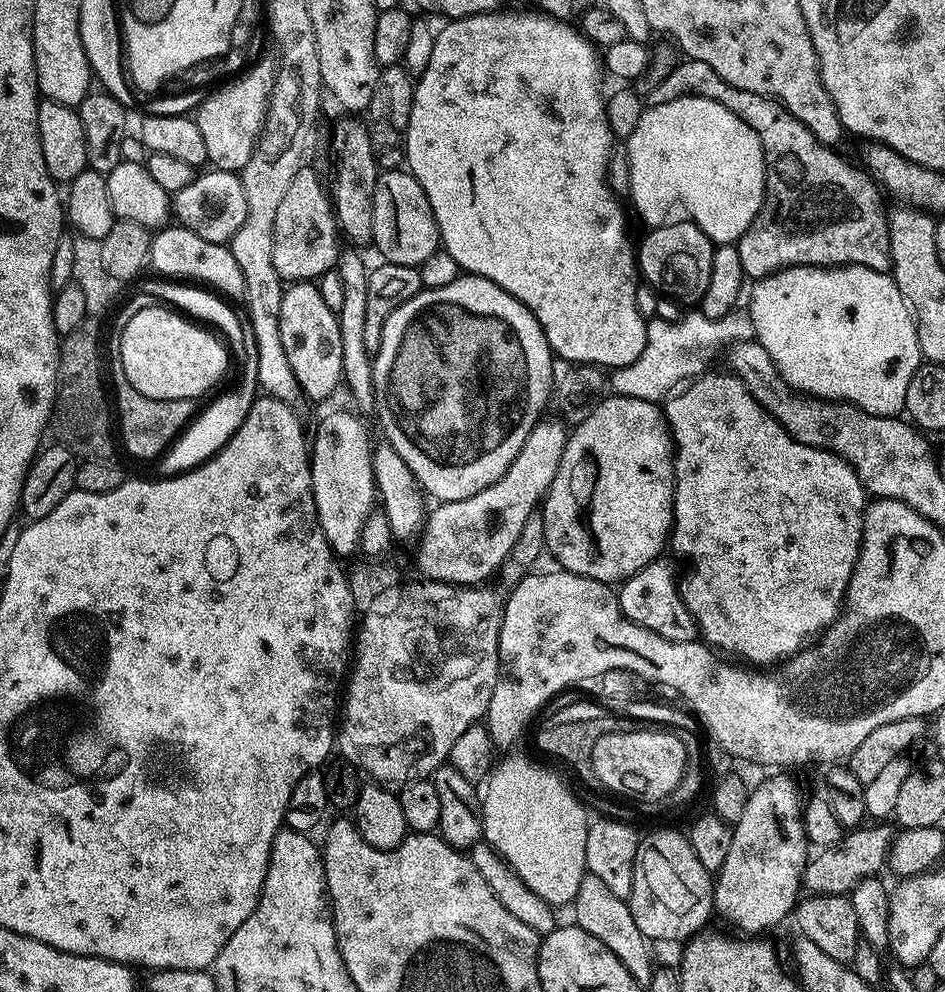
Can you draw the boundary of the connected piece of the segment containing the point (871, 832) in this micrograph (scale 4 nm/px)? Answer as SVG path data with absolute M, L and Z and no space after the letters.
M886 824L861 826L845 833L843 839L830 847L821 849L809 861L804 870L803 885L817 895L843 895L849 893L858 881L873 877L886 862L887 850L894 838L892 830Z

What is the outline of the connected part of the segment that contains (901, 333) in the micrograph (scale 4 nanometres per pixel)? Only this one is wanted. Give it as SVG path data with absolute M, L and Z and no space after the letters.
M846 264L835 268L813 268L811 266L793 266L781 268L764 276L751 285L752 293L748 296L746 311L752 319L752 335L756 342L765 348L773 359L774 366L781 378L789 387L805 397L815 397L827 401L841 401L852 404L870 415L899 417L904 412L906 402L906 386L910 386L910 378L914 378L917 368L922 363L920 343L916 333L916 321L912 310L902 298L895 280L888 272L870 270L861 264Z

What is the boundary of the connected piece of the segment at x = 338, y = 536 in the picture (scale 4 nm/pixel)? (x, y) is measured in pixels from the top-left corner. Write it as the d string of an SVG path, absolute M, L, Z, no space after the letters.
M332 412L326 415L316 428L316 437L310 440L310 463L312 465L312 493L316 503L318 522L337 557L345 558L357 551L363 522L377 499L376 480L372 470L373 441L368 441L368 432L353 413Z

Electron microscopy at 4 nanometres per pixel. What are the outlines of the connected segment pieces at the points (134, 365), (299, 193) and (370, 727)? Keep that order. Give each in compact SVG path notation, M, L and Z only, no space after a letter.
M155 306L131 315L130 322L126 322L126 328L122 330L121 358L122 370L126 370L126 378L130 378L130 386L134 386L134 390L142 390L146 398L196 400L223 378L230 352L215 331L193 322L188 316L168 306Z
M311 166L302 167L298 174L294 174L290 187L286 189L282 203L278 206L278 215L274 217L274 270L278 270L281 281L284 282L316 282L335 269L341 251L342 240L338 235L336 213L332 211L329 189L323 186Z
M362 618L358 627L354 632L354 656L356 652L356 661L351 661L350 671L346 676L346 691L342 696L342 719L338 724L338 752L343 759L348 760L351 764L359 766L365 773L368 772L373 781L379 782L384 786L403 786L414 782L415 780L427 780L435 773L436 769L441 767L447 761L450 754L450 746L454 746L454 742L458 742L458 737L466 731L471 724L483 721L488 714L490 706L490 698L494 694L494 686L496 680L500 676L500 659L498 656L492 656L492 636L484 636L484 652L476 651L478 663L476 667L476 684L450 684L442 694L414 694L414 682L400 682L400 680L392 680L392 674L386 674L386 670L376 670L376 658L374 658L374 642L370 642L370 618Z

